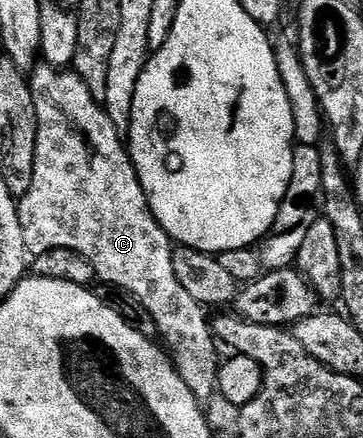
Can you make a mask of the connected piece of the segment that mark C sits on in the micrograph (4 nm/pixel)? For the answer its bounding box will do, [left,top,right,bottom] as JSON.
[18,64,222,403]

